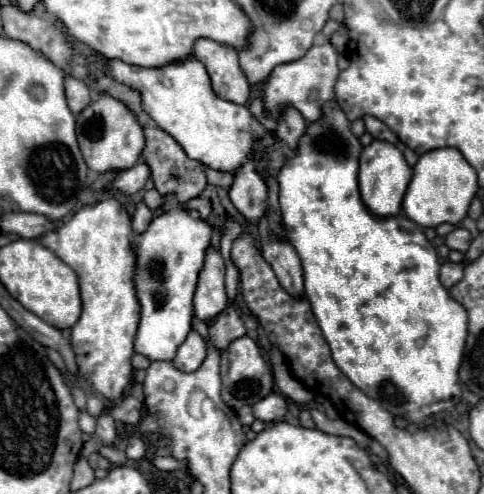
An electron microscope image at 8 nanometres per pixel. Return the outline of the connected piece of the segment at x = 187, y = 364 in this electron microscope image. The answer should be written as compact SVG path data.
M191 330L187 340L179 346L173 364L175 364L175 368L179 368L183 372L195 372L203 364L205 356L207 356L205 340L195 330Z

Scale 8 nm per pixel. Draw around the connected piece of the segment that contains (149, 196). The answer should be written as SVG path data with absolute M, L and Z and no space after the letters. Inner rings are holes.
M149 190L149 192L145 194L145 204L149 206L151 212L161 214L161 210L163 210L163 206L165 206L165 200L163 200L163 196L161 196L157 190Z

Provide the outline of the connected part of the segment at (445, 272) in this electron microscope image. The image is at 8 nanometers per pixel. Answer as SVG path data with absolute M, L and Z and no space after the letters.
M445 262L443 266L441 266L441 284L445 286L445 288L451 288L453 284L457 284L457 280L461 280L461 276L463 276L463 264L459 262L459 264L455 264L455 262Z

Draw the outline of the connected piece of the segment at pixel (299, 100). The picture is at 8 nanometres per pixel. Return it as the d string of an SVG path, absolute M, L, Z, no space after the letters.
M331 42L315 44L309 48L309 52L303 58L277 66L273 70L273 74L265 80L265 84L263 84L265 108L271 112L271 118L277 120L279 112L287 104L293 104L307 122L313 122L313 120L321 118L321 114L323 114L321 106L327 100L333 100L333 86L337 82L337 76L339 76L337 50L331 46Z

